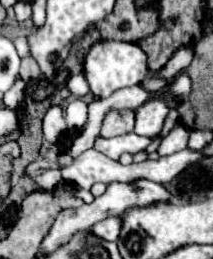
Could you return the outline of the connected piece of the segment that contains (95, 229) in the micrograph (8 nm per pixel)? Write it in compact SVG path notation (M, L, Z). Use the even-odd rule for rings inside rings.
M113 216L113 218L105 218L105 220L97 222L97 224L93 224L87 232L95 234L95 236L107 240L107 242L115 242L119 230L121 230L121 218Z

